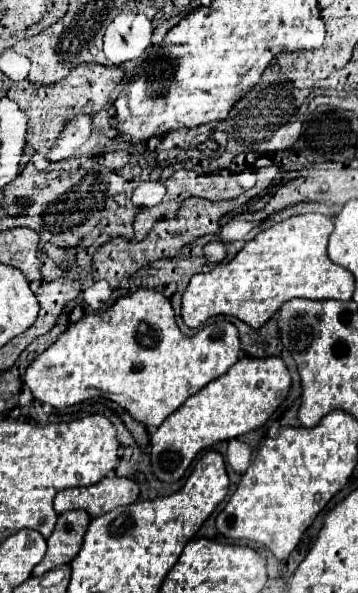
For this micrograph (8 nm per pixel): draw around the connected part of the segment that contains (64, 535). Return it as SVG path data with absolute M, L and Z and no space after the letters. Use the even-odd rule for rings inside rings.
M72 510L58 516L56 528L48 538L48 552L44 560L32 570L32 576L42 576L54 566L70 564L82 546L84 532L88 528L90 516L84 510Z

